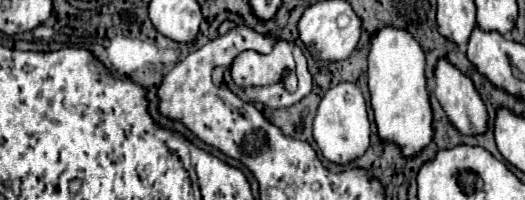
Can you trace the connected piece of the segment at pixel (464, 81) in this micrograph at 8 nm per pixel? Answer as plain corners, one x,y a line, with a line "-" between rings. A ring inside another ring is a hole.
448,60
436,62
434,78
434,94
448,114
448,120
462,134
482,134
486,130
488,112
472,80

